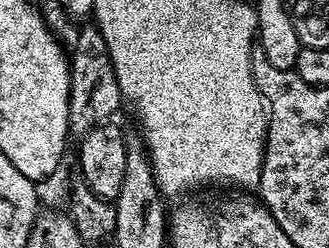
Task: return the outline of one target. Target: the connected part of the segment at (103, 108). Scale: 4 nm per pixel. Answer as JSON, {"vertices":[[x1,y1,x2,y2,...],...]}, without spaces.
{"vertices":[[86,23,79,27,76,44,68,56,70,61,68,118,70,119,70,136,74,138,81,138,98,124,113,121,118,107,123,107,124,104,122,91,116,82,116,70,108,54,108,42,104,42,105,35,100,34,97,24]]}

